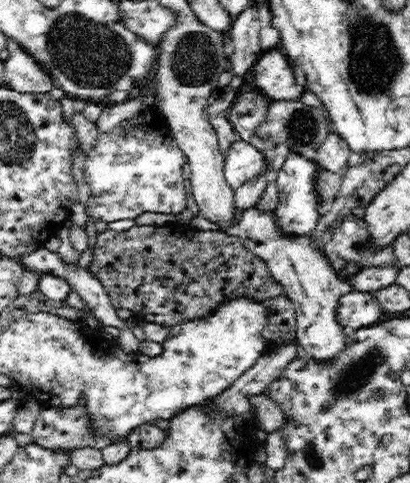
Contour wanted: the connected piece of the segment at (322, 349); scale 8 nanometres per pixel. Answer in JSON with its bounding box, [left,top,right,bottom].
[231,205,352,360]

